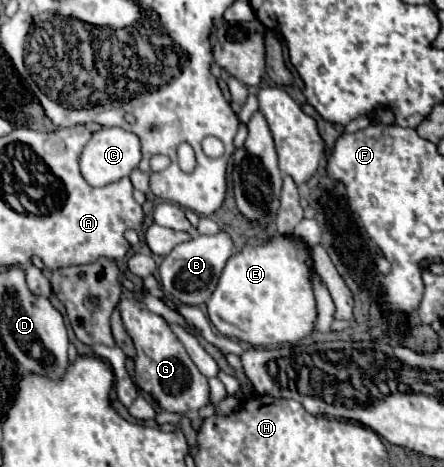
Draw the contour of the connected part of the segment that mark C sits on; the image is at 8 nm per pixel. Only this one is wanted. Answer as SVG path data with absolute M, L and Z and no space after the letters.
M106 127L106 129L100 129L100 131L92 133L92 139L88 141L88 145L84 147L82 157L80 157L80 171L82 171L82 177L90 185L104 187L112 181L128 177L132 173L132 169L138 167L140 159L142 159L142 153L140 153L138 135L134 135L130 131L124 131L120 127Z

